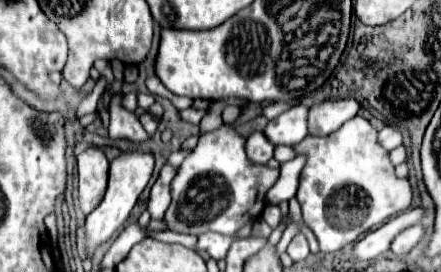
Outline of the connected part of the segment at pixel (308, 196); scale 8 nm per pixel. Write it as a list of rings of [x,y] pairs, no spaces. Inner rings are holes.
[[[361,115],[327,137],[309,135],[293,149],[297,155],[307,157],[297,201],[301,203],[305,223],[319,241],[321,253],[343,249],[411,205],[413,193],[409,181],[395,177],[387,151],[377,143],[377,131]]]

